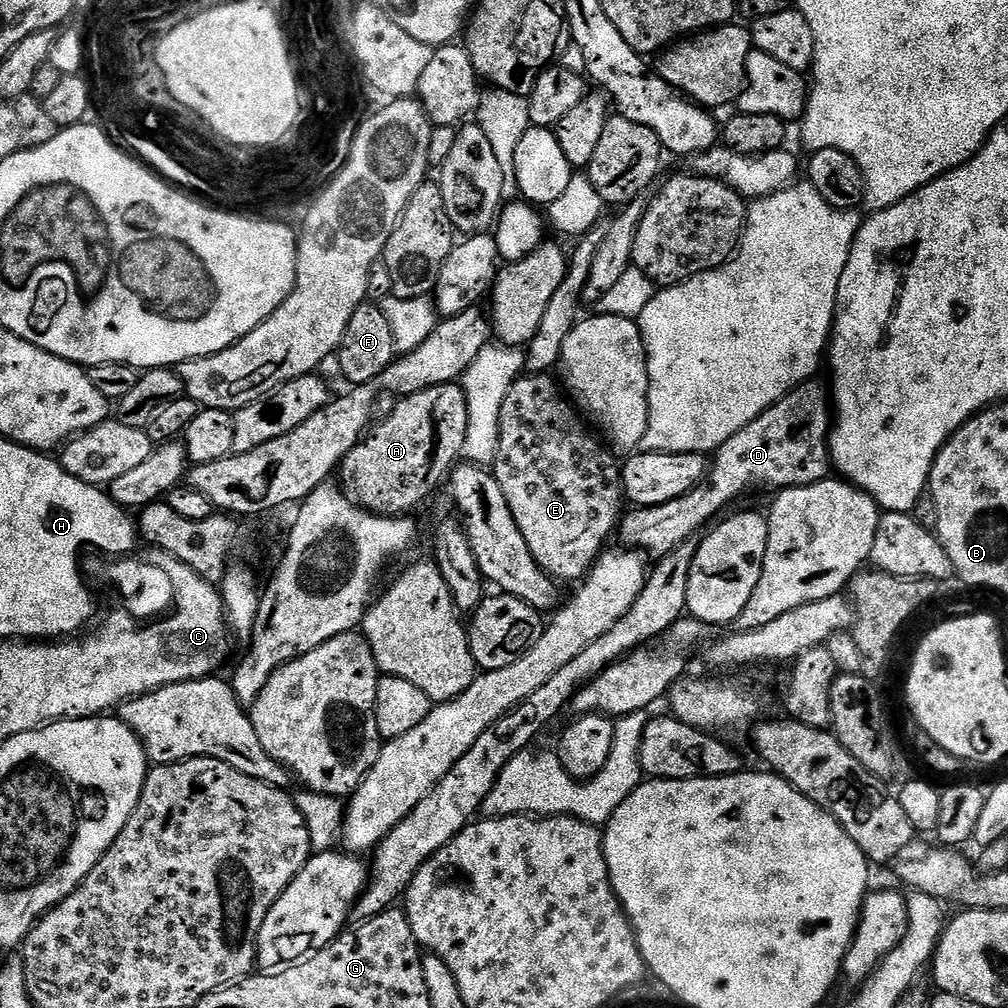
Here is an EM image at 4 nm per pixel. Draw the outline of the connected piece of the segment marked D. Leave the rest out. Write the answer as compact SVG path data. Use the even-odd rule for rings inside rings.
M816 378L804 381L793 392L774 402L774 406L758 414L750 426L742 426L734 438L726 438L724 445L711 457L708 471L697 488L691 488L682 498L674 498L674 502L662 506L633 507L628 510L632 512L625 511L618 525L618 536L628 543L625 545L659 558L695 537L695 532L703 524L711 525L727 504L755 488L783 490L829 479L834 472L830 447L834 416L830 411L829 389L825 385L823 388L818 381Z

